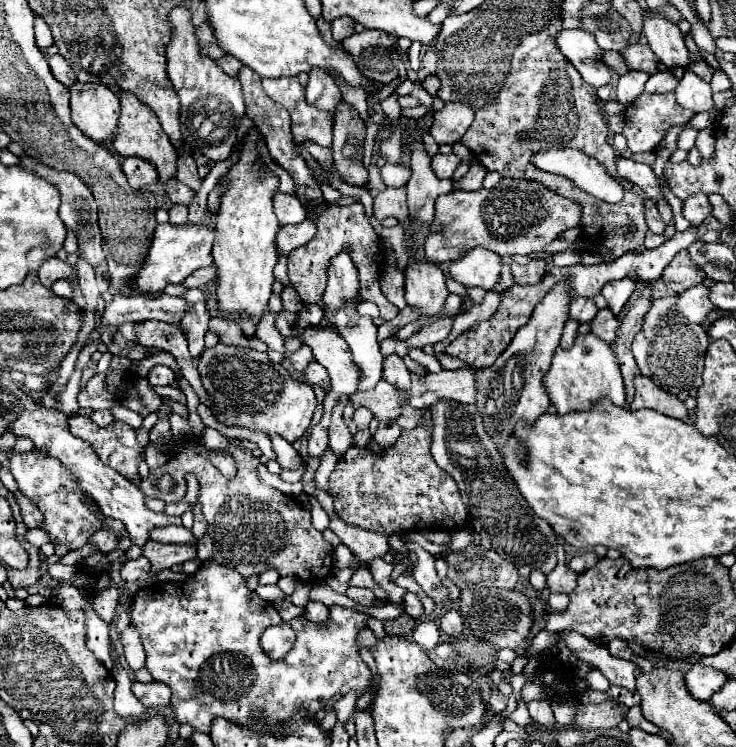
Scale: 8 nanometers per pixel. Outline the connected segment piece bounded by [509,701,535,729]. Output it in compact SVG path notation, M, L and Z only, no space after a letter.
M522 701L518 704L518 708L509 715L509 718L523 727L529 726L533 729L535 724L529 715L527 705Z

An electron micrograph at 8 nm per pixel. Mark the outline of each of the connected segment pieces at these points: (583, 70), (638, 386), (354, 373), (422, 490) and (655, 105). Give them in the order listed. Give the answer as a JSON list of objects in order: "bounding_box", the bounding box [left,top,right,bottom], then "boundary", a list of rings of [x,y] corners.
[{"bounding_box":[557,30,609,88],"boundary":[[[561,30],[557,36],[559,50],[577,68],[585,82],[595,88],[609,84],[609,68],[603,64],[603,50],[597,46],[595,36],[585,30]]]},{"bounding_box":[629,376,691,422],"boundary":[[[637,376],[635,378],[635,400],[633,400],[633,404],[629,408],[631,410],[651,408],[651,410],[657,410],[661,414],[673,416],[677,420],[691,422],[691,416],[689,416],[689,410],[685,408],[685,404],[677,396],[667,394],[665,390],[661,390],[659,386],[655,386],[645,376]]]},{"bounding_box":[299,326,359,428],"boundary":[[[311,326],[299,334],[299,338],[313,350],[313,356],[319,364],[325,366],[331,378],[331,392],[323,402],[324,414],[320,421],[323,428],[331,424],[331,410],[337,404],[341,394],[357,392],[359,368],[351,362],[351,350],[343,338],[335,332],[315,332]]]},{"bounding_box":[329,412,467,534],"boundary":[[[423,412],[423,418],[415,430],[403,430],[391,450],[379,456],[365,448],[351,446],[347,454],[337,462],[329,478],[335,512],[353,526],[363,530],[375,530],[379,534],[395,534],[397,530],[461,530],[467,522],[467,508],[461,500],[455,480],[441,470],[431,452],[431,412]]]},{"bounding_box":[623,92,693,152],"boundary":[[[669,92],[669,94],[639,94],[637,100],[633,104],[627,106],[627,112],[625,112],[625,128],[623,128],[623,134],[627,138],[627,144],[629,144],[629,150],[631,152],[651,152],[655,150],[655,146],[663,140],[665,132],[675,126],[675,124],[685,124],[693,118],[693,112],[691,110],[683,110],[683,106],[679,106],[675,102],[675,94]]]}]

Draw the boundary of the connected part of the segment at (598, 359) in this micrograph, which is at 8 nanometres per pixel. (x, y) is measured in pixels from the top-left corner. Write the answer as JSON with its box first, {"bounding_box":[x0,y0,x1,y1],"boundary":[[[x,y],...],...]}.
{"bounding_box":[543,332,625,414],"boundary":[[[591,332],[579,334],[575,338],[575,344],[567,350],[561,346],[557,348],[553,364],[543,378],[543,384],[559,414],[567,414],[573,410],[589,410],[591,404],[603,396],[609,396],[611,402],[617,406],[625,406],[625,386],[615,352],[607,342],[603,342]]]}

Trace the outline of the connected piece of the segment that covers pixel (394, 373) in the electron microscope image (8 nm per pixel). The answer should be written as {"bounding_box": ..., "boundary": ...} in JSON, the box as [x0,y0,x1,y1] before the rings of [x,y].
{"bounding_box":[383,354,411,390],"boundary":[[[391,354],[389,358],[383,360],[383,380],[387,380],[399,390],[411,388],[411,372],[407,370],[403,358],[399,358],[397,354]]]}

